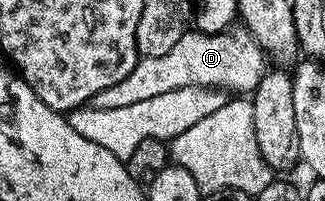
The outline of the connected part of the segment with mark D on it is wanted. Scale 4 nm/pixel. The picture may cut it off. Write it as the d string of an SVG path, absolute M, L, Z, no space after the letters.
M232 26L217 34L189 30L170 48L169 54L139 59L121 82L93 97L90 107L118 110L120 106L133 106L136 102L145 102L145 98L157 98L157 94L169 94L169 90L181 90L185 86L218 88L228 94L251 94L257 82L261 82L264 71L265 54L247 28Z

